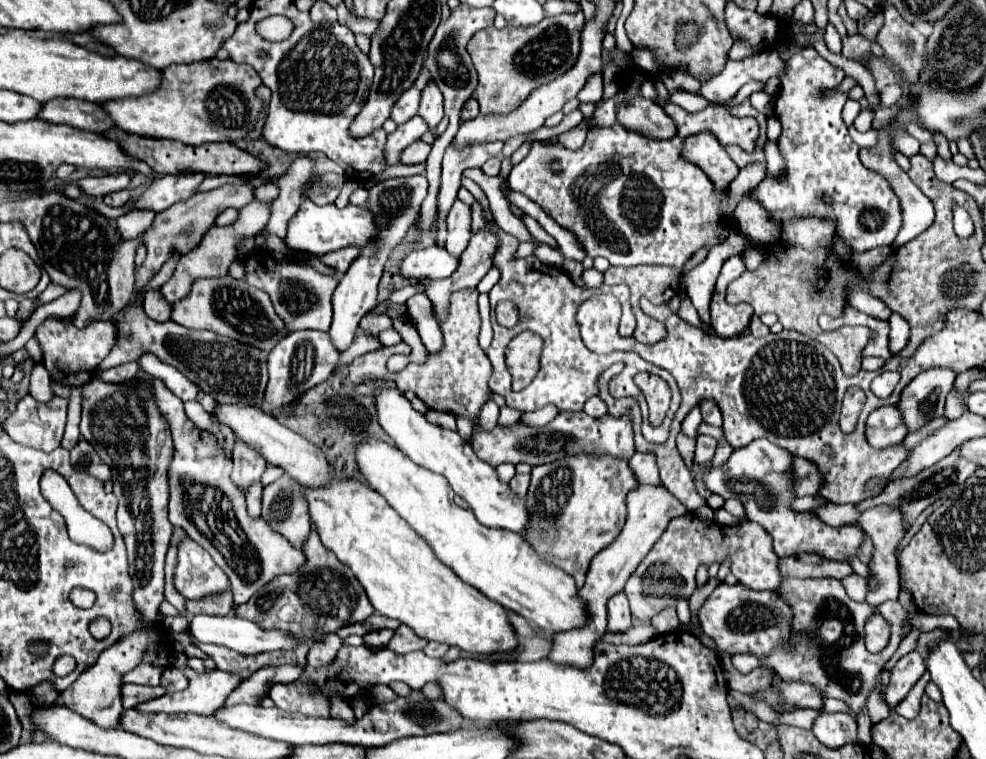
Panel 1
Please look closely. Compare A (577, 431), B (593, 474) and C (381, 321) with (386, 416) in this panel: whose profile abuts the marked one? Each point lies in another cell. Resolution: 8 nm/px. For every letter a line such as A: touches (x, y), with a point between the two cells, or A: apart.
A: touches (478, 457)
B: touches (527, 514)
C: apart

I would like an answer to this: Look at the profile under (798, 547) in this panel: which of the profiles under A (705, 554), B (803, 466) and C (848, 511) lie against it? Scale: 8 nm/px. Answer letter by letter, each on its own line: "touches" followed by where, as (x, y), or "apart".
A: touches (768, 532)
B: touches (794, 475)
C: touches (827, 523)

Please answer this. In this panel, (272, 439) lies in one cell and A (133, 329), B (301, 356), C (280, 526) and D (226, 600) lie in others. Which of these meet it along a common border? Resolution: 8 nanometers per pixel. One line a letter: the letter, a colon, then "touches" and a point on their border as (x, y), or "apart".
A: touches (238, 403)
B: touches (265, 410)
C: touches (293, 478)
D: apart

